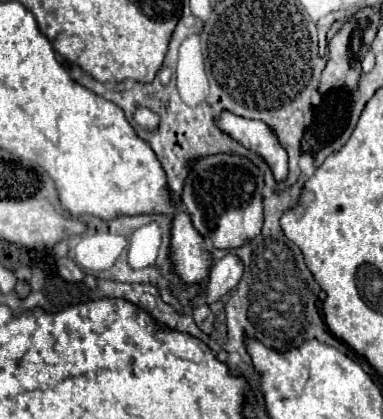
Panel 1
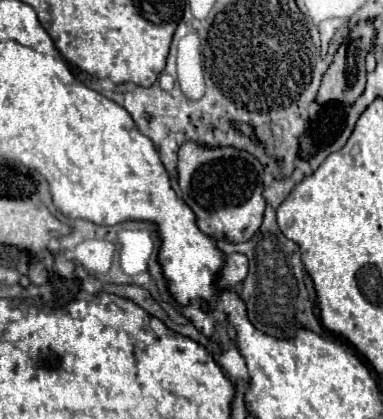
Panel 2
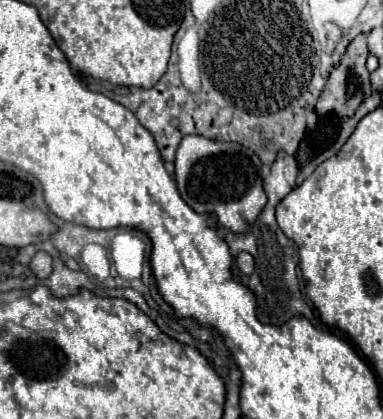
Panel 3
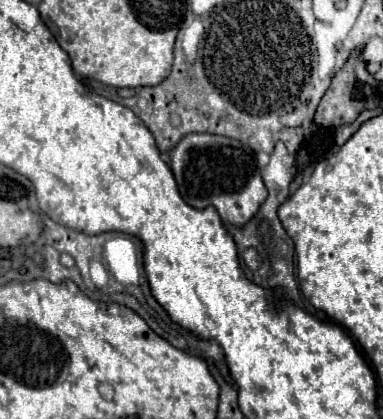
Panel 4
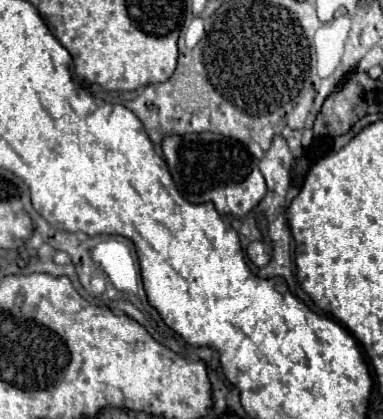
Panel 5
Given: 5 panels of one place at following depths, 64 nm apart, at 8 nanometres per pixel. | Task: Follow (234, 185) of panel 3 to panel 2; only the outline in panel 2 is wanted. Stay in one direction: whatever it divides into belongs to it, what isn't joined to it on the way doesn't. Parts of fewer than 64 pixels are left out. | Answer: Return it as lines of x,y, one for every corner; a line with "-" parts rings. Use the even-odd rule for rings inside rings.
186,142
178,152
178,176
180,176
180,190
184,202
192,208
196,214
198,228
216,240
228,240
232,244
250,240
262,224
264,216
264,202
262,176
264,168
262,164
250,156
248,152
236,150
236,148
204,148
196,142

